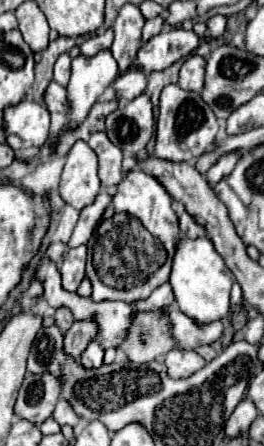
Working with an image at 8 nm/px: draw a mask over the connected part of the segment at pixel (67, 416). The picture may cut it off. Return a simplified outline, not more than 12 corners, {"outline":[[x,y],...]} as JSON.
{"outline":[[64,398],[58,400],[54,418],[60,426],[80,424],[78,414]]}

